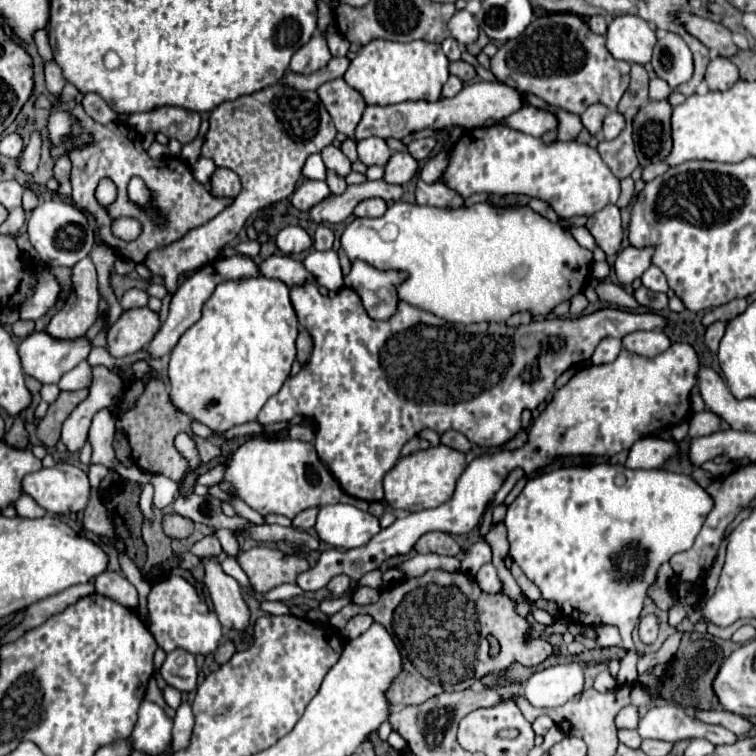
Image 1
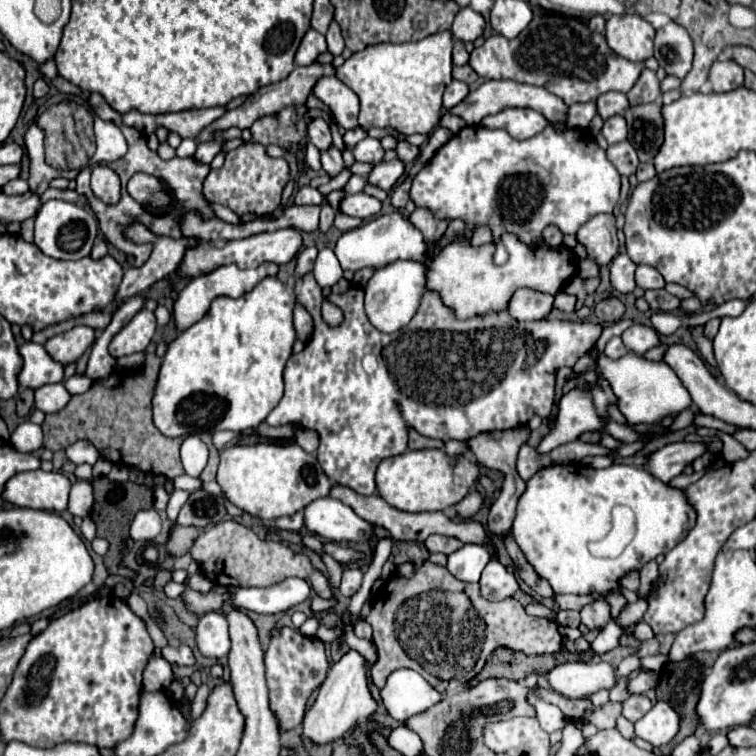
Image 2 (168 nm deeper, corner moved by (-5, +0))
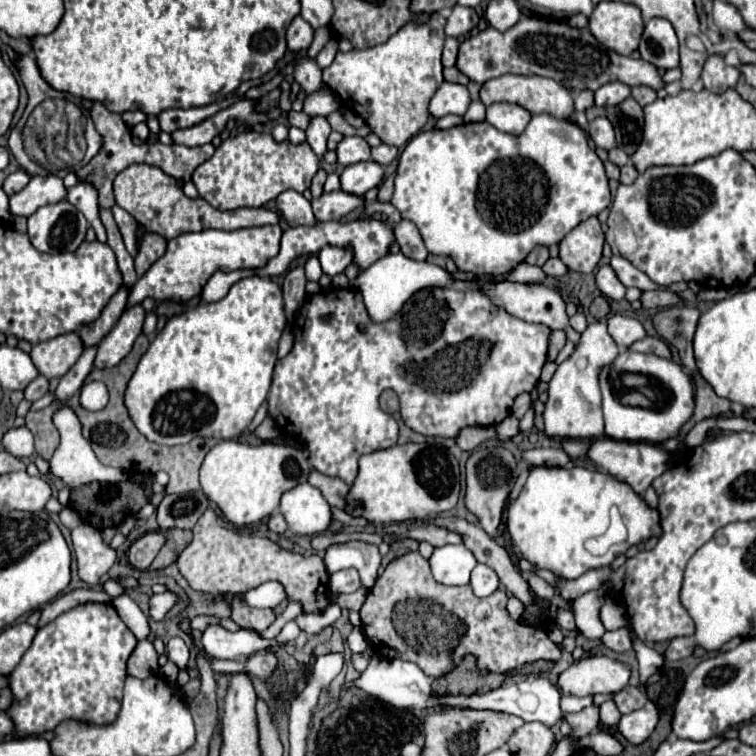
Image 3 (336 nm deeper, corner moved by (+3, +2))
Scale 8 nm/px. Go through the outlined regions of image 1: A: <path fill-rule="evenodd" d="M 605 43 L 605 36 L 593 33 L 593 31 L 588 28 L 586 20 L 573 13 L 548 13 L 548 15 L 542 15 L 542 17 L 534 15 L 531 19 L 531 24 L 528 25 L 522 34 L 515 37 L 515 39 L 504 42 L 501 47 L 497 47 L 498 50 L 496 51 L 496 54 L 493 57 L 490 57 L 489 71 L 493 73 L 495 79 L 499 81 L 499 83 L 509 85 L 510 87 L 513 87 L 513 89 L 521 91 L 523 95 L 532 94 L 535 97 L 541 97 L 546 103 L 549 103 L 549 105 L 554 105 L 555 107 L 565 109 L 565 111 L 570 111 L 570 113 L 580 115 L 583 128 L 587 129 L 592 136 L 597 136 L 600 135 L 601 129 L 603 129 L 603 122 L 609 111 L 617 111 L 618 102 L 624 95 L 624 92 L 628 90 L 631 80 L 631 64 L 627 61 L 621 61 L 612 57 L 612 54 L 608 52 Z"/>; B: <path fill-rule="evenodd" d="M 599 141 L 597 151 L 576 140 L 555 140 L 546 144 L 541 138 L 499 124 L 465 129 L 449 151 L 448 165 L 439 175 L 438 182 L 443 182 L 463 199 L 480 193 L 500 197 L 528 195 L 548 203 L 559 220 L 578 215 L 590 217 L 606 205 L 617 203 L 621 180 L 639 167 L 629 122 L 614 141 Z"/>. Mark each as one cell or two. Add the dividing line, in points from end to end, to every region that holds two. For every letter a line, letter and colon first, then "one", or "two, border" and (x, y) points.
A: two, border (609, 110), (601, 103), (594, 103), (581, 115)
B: two, border (598, 151), (606, 166), (620, 180)

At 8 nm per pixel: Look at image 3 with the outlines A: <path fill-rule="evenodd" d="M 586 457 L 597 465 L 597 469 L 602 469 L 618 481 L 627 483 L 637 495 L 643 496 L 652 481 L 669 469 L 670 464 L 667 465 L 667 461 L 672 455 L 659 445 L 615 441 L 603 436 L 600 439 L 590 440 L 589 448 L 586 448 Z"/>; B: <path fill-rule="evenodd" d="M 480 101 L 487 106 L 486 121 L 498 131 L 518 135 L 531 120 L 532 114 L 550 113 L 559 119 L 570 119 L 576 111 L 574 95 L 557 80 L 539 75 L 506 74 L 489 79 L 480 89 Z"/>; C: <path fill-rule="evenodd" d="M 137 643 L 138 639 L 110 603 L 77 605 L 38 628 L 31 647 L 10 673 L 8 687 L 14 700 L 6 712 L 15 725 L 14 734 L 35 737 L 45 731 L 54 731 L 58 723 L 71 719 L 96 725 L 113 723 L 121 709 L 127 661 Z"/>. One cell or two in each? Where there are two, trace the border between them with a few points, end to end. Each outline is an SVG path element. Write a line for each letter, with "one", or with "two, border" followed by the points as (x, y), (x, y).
A: one
B: two, border (487, 106), (498, 101), (513, 102), (520, 104), (531, 114)
C: one

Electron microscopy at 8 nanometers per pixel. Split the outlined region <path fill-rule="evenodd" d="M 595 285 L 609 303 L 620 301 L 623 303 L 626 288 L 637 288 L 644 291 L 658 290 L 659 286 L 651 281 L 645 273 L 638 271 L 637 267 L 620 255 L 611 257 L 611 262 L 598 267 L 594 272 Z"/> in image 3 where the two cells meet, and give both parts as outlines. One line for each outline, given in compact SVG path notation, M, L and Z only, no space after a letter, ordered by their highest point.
M614 255L611 257L611 262L608 264L613 269L614 275L617 275L617 279L621 281L625 288L637 288L644 291L658 290L659 286L651 281L645 273L638 271L637 267L620 255Z
M609 265L598 267L594 272L595 285L602 295L607 298L609 303L614 304L613 301L620 301L623 303L626 288L622 285L621 281L614 275L613 269Z

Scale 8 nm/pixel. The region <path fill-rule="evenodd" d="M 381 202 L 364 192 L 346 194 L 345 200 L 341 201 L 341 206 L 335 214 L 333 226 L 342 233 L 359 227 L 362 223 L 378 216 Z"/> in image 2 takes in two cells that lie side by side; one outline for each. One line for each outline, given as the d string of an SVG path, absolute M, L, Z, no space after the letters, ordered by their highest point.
M364 192L346 194L345 200L341 201L338 212L345 213L350 217L362 219L364 222L376 218L381 211L381 203L372 195Z
M338 211L335 215L336 216L333 220L333 226L342 231L342 233L346 233L347 231L354 229L355 227L359 227L359 225L362 225L362 223L364 223L362 219L350 217L349 215L345 215L345 213L341 213Z

